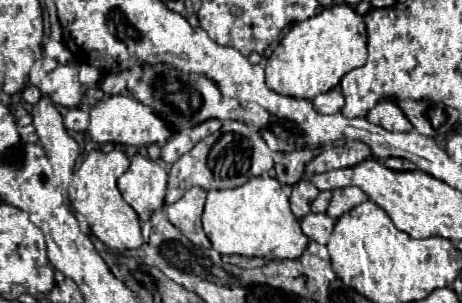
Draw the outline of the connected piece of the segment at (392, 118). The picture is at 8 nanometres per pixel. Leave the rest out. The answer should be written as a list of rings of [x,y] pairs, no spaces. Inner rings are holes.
[[[379,100],[367,114],[367,120],[371,124],[383,126],[385,130],[395,130],[395,132],[409,132],[413,126],[401,112],[401,108],[391,102],[391,100]]]

